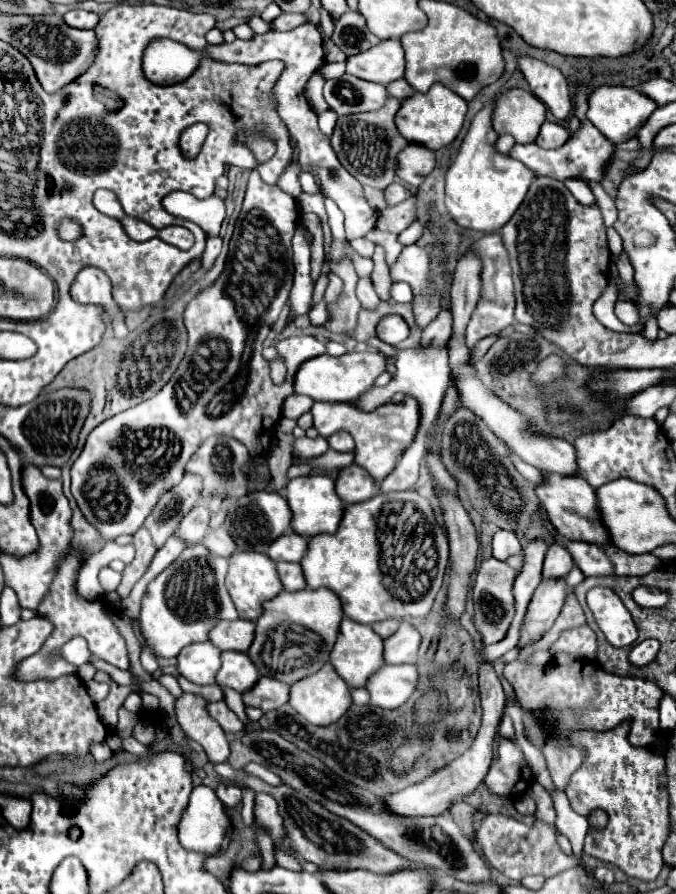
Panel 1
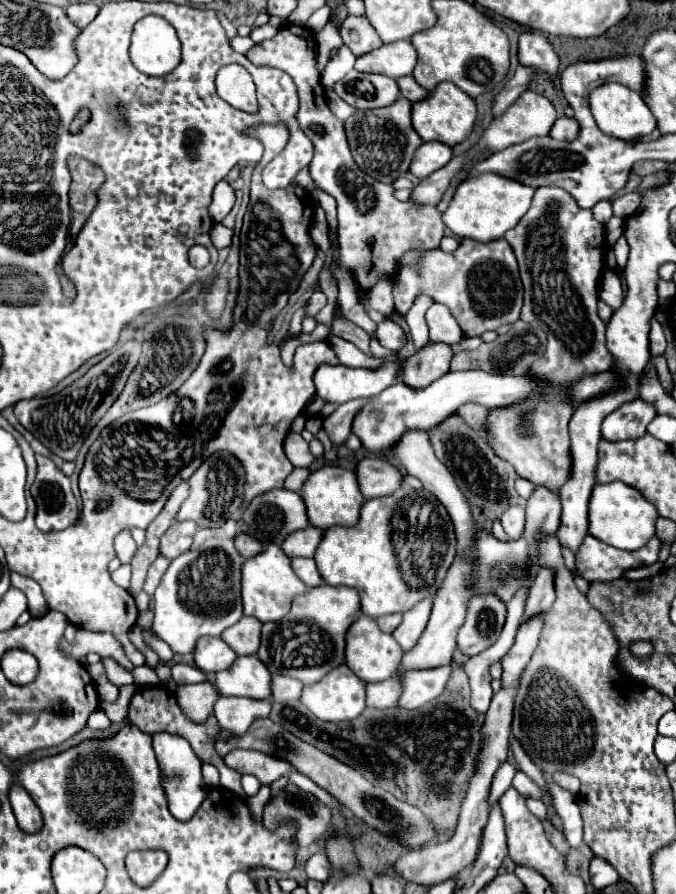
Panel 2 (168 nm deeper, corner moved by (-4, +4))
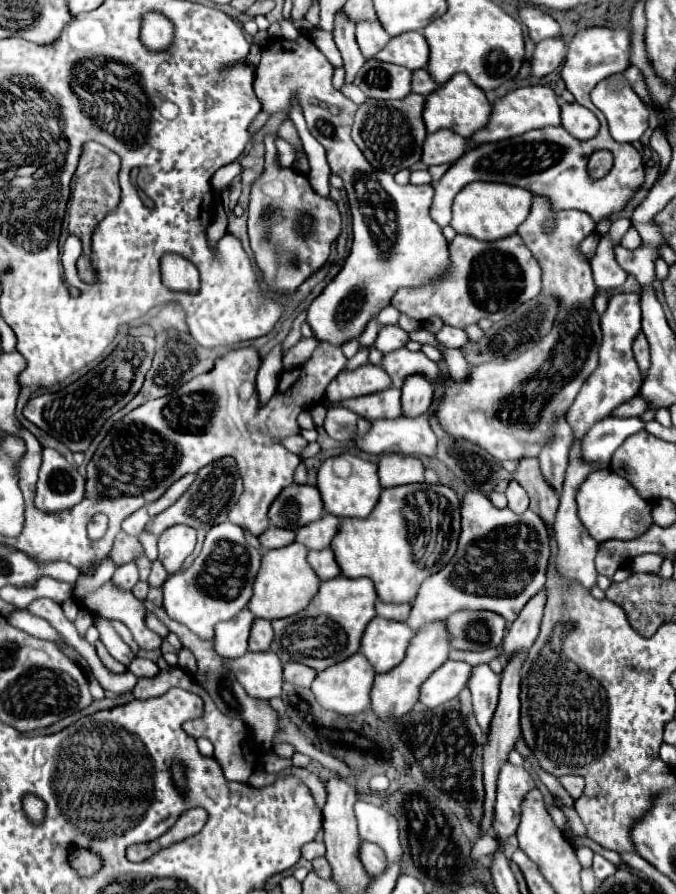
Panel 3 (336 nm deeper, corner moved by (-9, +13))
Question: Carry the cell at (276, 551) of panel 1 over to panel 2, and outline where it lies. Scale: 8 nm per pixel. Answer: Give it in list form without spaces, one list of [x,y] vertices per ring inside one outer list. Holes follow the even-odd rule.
[[[309,526],[309,528],[305,528],[301,532],[293,532],[293,536],[285,538],[281,548],[289,558],[297,558],[297,556],[313,558],[321,538],[323,538],[323,530]]]

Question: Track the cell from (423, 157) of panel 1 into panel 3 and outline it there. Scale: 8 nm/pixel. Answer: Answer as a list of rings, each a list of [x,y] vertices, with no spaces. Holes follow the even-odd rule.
[[[440,129],[436,133],[426,135],[424,149],[422,149],[422,163],[424,165],[442,165],[460,159],[466,151],[466,139],[456,135],[450,129]]]

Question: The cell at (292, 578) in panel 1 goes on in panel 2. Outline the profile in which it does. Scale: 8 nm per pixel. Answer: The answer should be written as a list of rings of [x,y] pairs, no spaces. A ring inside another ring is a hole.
[[[293,558],[291,560],[295,574],[311,588],[311,586],[319,586],[323,584],[321,574],[317,574],[317,564],[313,558]]]

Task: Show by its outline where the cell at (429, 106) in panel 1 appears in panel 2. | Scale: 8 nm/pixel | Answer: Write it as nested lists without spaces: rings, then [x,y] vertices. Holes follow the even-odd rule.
[[[441,82],[435,88],[435,92],[431,92],[425,100],[413,104],[413,128],[425,142],[437,140],[453,148],[471,134],[475,120],[477,120],[475,100],[461,92],[461,88],[457,88],[453,82]]]

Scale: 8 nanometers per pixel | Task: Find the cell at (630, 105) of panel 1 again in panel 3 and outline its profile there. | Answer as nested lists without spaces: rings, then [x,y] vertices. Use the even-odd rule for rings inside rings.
[[[610,75],[604,81],[600,81],[594,89],[592,89],[592,103],[604,113],[608,127],[610,127],[610,135],[616,141],[622,143],[636,143],[644,131],[648,129],[648,119],[650,119],[650,109],[646,107],[646,103],[634,93],[630,81],[624,75]]]

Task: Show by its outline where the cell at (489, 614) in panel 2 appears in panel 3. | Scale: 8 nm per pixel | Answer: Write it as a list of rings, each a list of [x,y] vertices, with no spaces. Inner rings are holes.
[[[456,611],[446,619],[450,629],[450,645],[464,651],[484,651],[500,647],[504,641],[506,619],[492,611]]]

